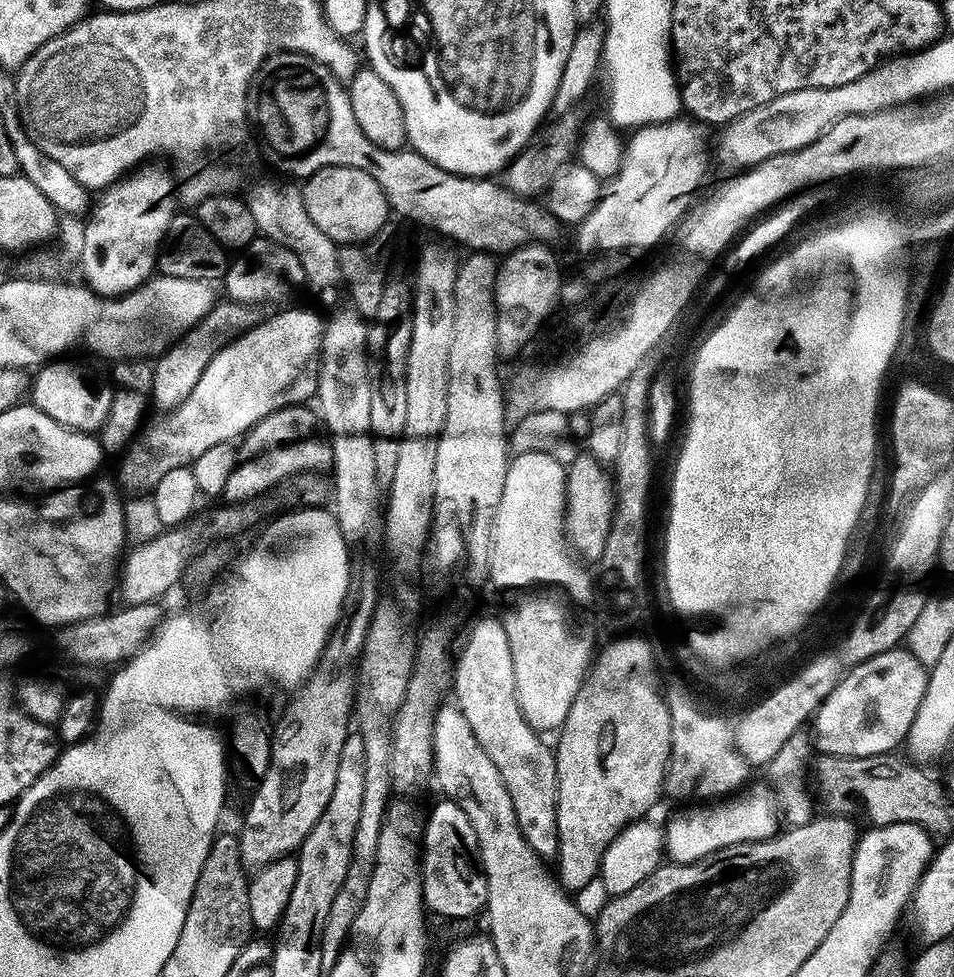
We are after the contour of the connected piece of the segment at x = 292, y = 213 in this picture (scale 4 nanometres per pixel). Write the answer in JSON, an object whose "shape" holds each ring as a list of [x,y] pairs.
{"shape":[[[256,184],[252,188],[252,193],[246,196],[246,203],[252,212],[257,233],[265,240],[281,244],[286,250],[290,250],[294,254],[294,258],[298,258],[298,262],[302,262],[304,278],[309,289],[312,287],[316,292],[328,292],[331,288],[338,287],[340,282],[342,284],[338,245],[335,240],[322,234],[322,230],[318,230],[318,226],[314,226],[314,218],[310,218],[310,214],[306,214],[304,194],[299,187],[288,188],[283,192],[282,189],[275,188],[272,184]]]}

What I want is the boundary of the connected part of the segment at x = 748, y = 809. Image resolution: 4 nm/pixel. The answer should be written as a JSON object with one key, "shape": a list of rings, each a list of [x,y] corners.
{"shape":[[[760,788],[748,791],[741,791],[707,806],[692,806],[689,812],[678,813],[669,822],[668,828],[663,829],[663,851],[667,859],[678,864],[695,864],[708,858],[711,852],[720,854],[735,849],[732,848],[735,844],[752,846],[775,837],[778,832],[778,811],[771,791],[764,789],[763,792]]]}

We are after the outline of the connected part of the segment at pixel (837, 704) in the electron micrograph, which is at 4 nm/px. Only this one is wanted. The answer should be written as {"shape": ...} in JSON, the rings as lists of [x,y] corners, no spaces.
{"shape":[[[891,650],[882,653],[880,656],[875,656],[867,663],[858,664],[854,670],[849,671],[843,677],[837,687],[824,701],[821,702],[820,708],[816,710],[814,715],[814,723],[816,722],[816,736],[814,732],[814,748],[818,753],[825,752],[823,755],[828,758],[839,759],[877,759],[885,754],[894,752],[894,748],[900,745],[907,739],[907,726],[910,720],[916,716],[916,707],[920,704],[920,699],[926,694],[926,686],[928,685],[928,672],[924,665],[922,665],[915,656],[908,650]]]}

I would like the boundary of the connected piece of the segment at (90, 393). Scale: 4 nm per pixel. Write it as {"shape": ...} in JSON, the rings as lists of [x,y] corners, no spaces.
{"shape":[[[60,358],[55,362],[45,363],[35,373],[36,381],[33,384],[31,381],[30,384],[31,403],[50,418],[54,418],[54,422],[72,428],[75,432],[99,433],[110,414],[113,385],[107,375],[104,377],[92,368],[83,368],[80,364],[67,364],[66,361],[67,359]]]}

